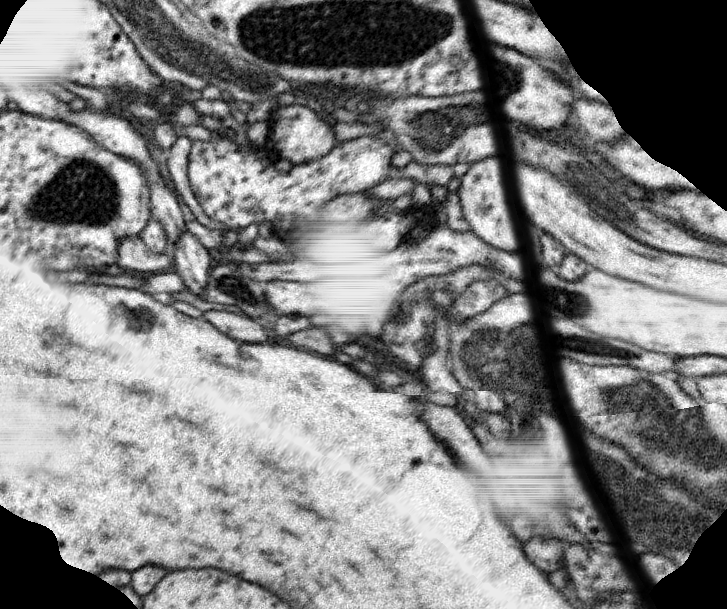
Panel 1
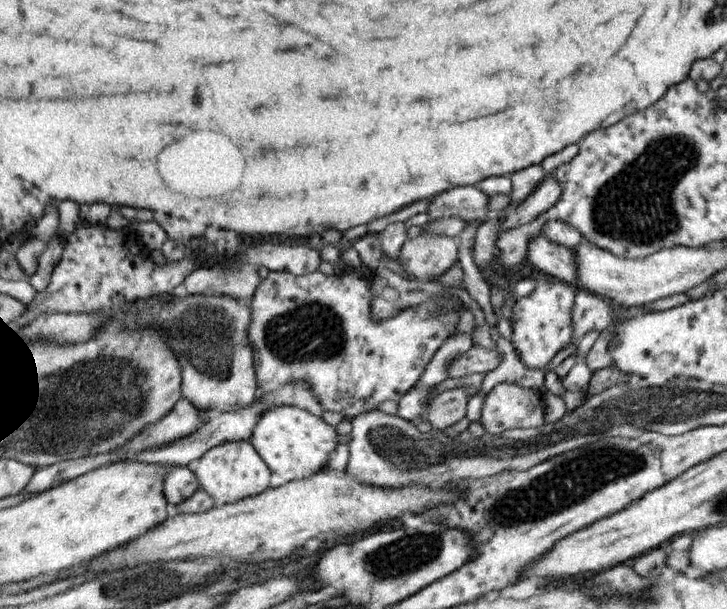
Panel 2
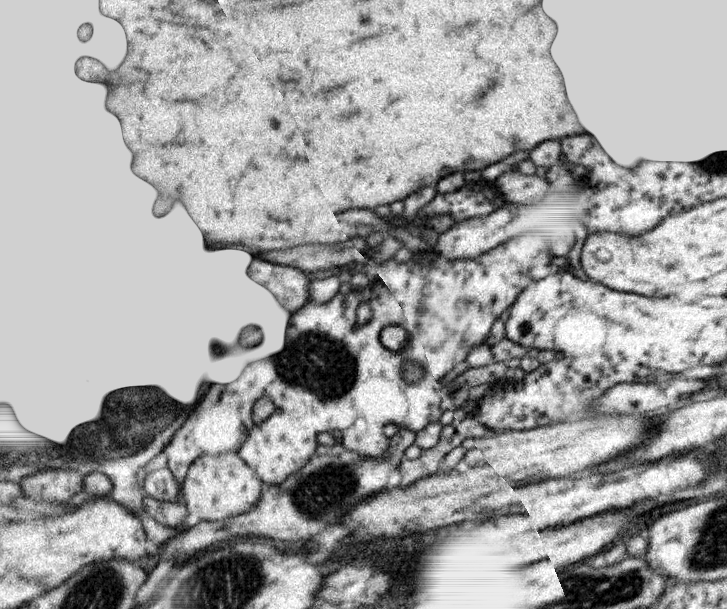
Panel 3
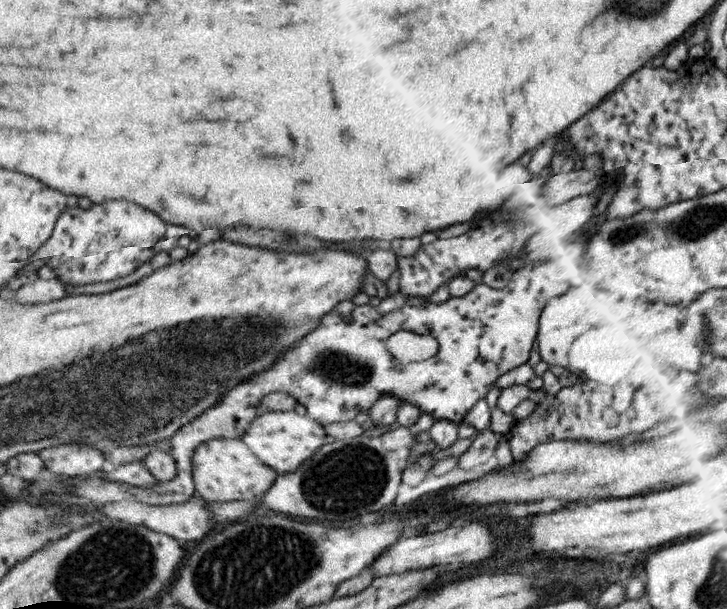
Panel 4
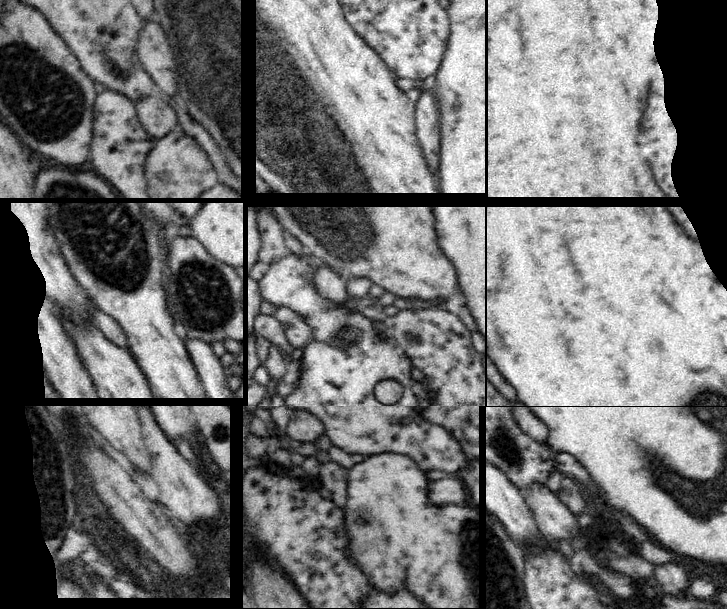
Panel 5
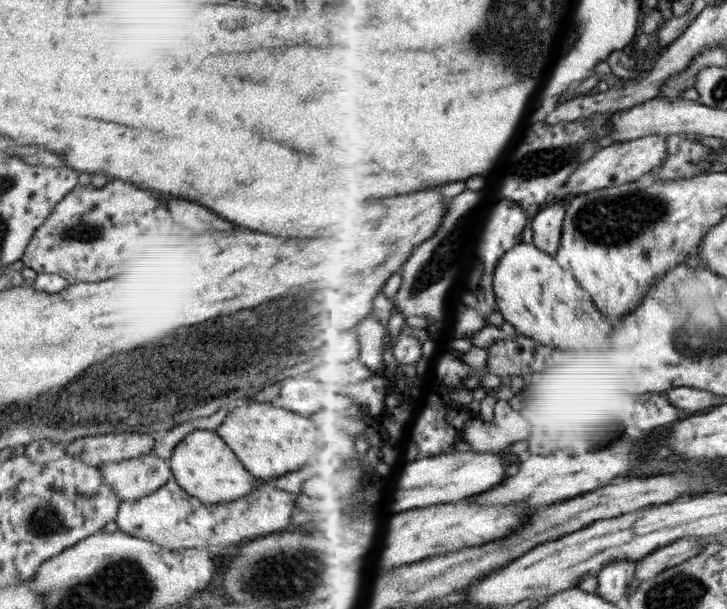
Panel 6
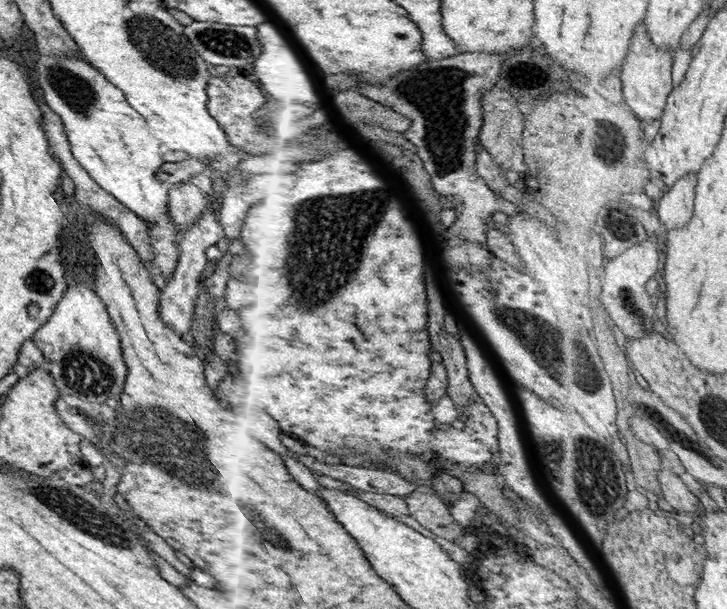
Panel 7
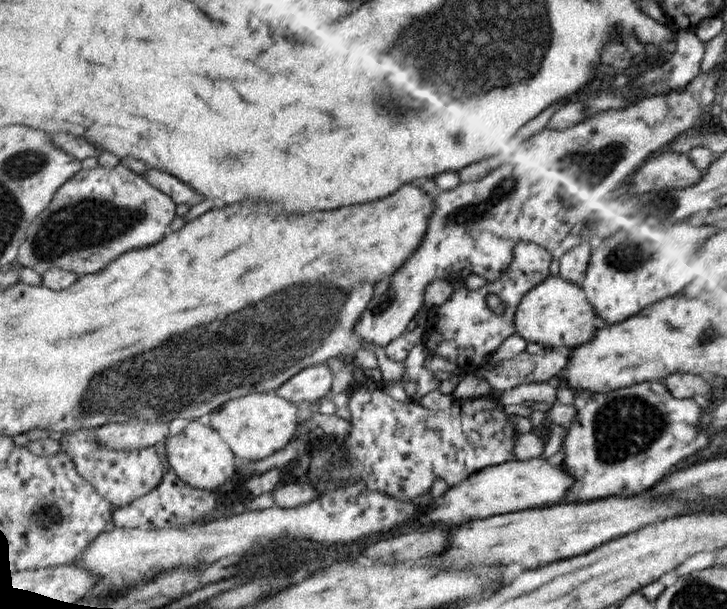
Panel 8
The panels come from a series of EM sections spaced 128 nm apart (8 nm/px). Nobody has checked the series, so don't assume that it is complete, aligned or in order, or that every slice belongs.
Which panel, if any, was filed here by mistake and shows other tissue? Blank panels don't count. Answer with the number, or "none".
7

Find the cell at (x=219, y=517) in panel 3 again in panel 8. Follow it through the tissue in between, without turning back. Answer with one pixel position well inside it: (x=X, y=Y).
(x=199, y=454)

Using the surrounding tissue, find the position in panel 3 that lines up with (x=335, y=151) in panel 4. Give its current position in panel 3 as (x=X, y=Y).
(x=326, y=127)

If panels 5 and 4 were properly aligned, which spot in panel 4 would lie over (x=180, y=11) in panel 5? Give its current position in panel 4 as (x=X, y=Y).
(x=52, y=421)

